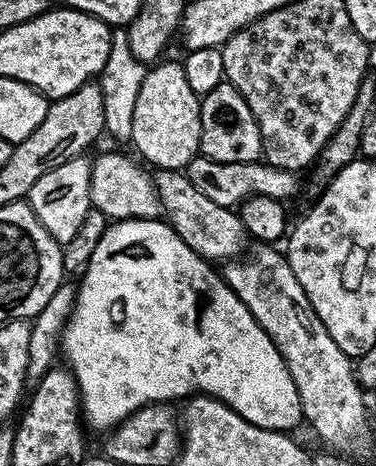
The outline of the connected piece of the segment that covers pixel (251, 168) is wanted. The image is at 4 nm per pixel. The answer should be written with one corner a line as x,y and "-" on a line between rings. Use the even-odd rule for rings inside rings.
200,153
183,170
191,185
195,185
203,197
215,201
215,205
234,209
240,208
243,201
256,195
289,201
297,191
299,179
298,172
279,169
264,161
211,161
211,157

